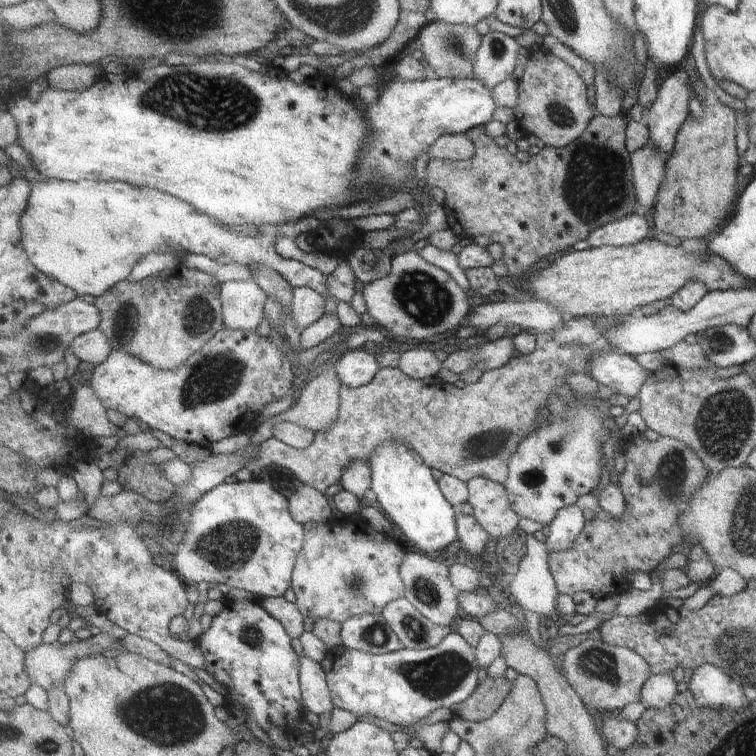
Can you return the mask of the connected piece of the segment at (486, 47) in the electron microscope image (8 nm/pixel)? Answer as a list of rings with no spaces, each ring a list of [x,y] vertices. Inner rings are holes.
[[[489,32],[482,37],[482,44],[476,54],[474,71],[489,88],[511,78],[517,66],[521,46],[515,38],[503,33]]]

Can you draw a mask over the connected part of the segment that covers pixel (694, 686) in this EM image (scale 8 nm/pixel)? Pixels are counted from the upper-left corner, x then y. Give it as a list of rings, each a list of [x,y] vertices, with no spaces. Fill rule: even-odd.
[[[709,663],[692,670],[686,688],[700,707],[721,707],[735,712],[749,702],[741,693],[739,683],[733,682],[720,668]]]

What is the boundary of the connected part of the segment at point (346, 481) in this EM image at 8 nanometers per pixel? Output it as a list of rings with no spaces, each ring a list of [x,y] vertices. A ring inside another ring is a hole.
[[[368,461],[351,462],[342,473],[343,488],[356,494],[361,501],[377,501],[377,493],[373,483],[373,471]]]

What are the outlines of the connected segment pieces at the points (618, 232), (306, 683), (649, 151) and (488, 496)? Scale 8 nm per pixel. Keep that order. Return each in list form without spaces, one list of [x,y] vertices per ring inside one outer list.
[[[642,213],[629,214],[622,220],[613,220],[603,227],[595,228],[584,242],[590,248],[601,246],[631,246],[649,236]]]
[[[305,653],[300,656],[300,680],[302,683],[303,704],[318,716],[335,710],[334,696],[327,680],[326,669],[322,664]]]
[[[648,143],[629,153],[631,184],[642,210],[654,206],[659,184],[663,182],[664,158]]]
[[[486,477],[467,484],[469,503],[481,527],[496,540],[513,535],[519,528],[520,517],[514,512],[505,486]]]

